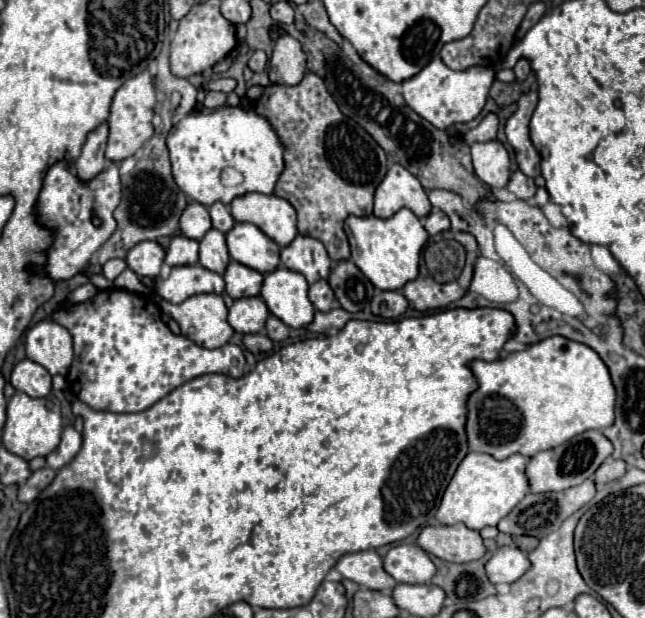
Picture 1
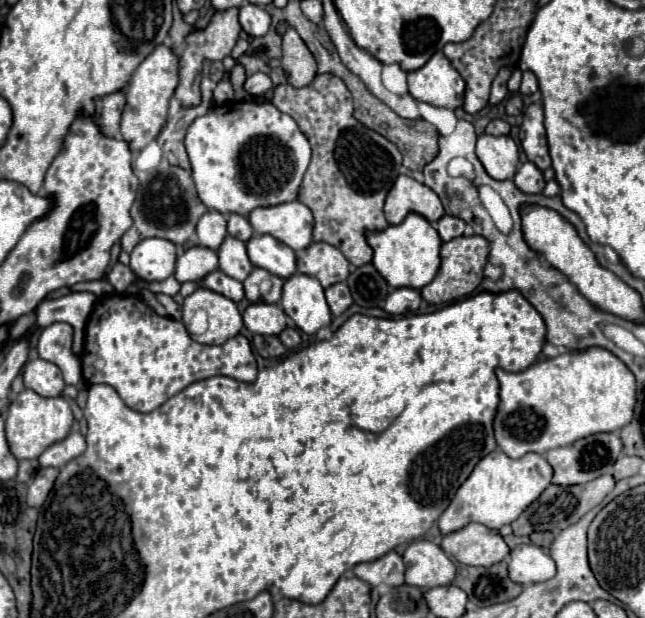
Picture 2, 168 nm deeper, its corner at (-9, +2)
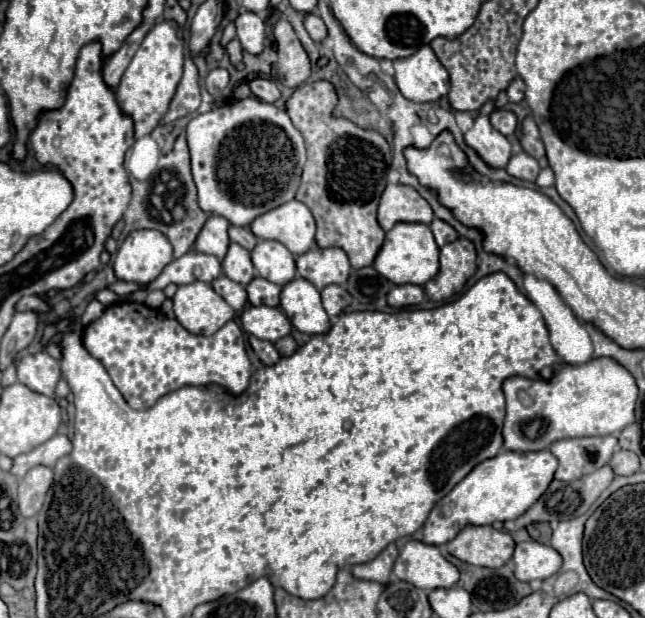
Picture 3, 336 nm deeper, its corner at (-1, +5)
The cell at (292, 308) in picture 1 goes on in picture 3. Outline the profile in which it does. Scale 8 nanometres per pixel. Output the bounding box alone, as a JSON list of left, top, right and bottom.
[280,278,330,334]

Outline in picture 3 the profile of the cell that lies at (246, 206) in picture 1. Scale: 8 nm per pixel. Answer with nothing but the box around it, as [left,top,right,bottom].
[250,200,314,254]

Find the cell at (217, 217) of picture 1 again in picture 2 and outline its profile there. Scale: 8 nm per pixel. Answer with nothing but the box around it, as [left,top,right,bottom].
[228,215,254,243]

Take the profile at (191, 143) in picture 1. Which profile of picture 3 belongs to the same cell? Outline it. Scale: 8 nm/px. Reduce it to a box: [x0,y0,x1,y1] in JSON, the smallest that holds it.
[186,96,306,226]

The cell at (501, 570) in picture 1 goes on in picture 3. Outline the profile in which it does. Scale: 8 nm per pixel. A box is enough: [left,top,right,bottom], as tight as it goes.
[512,540,562,582]

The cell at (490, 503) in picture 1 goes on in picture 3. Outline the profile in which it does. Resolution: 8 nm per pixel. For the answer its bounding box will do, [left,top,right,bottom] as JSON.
[424,450,558,544]

